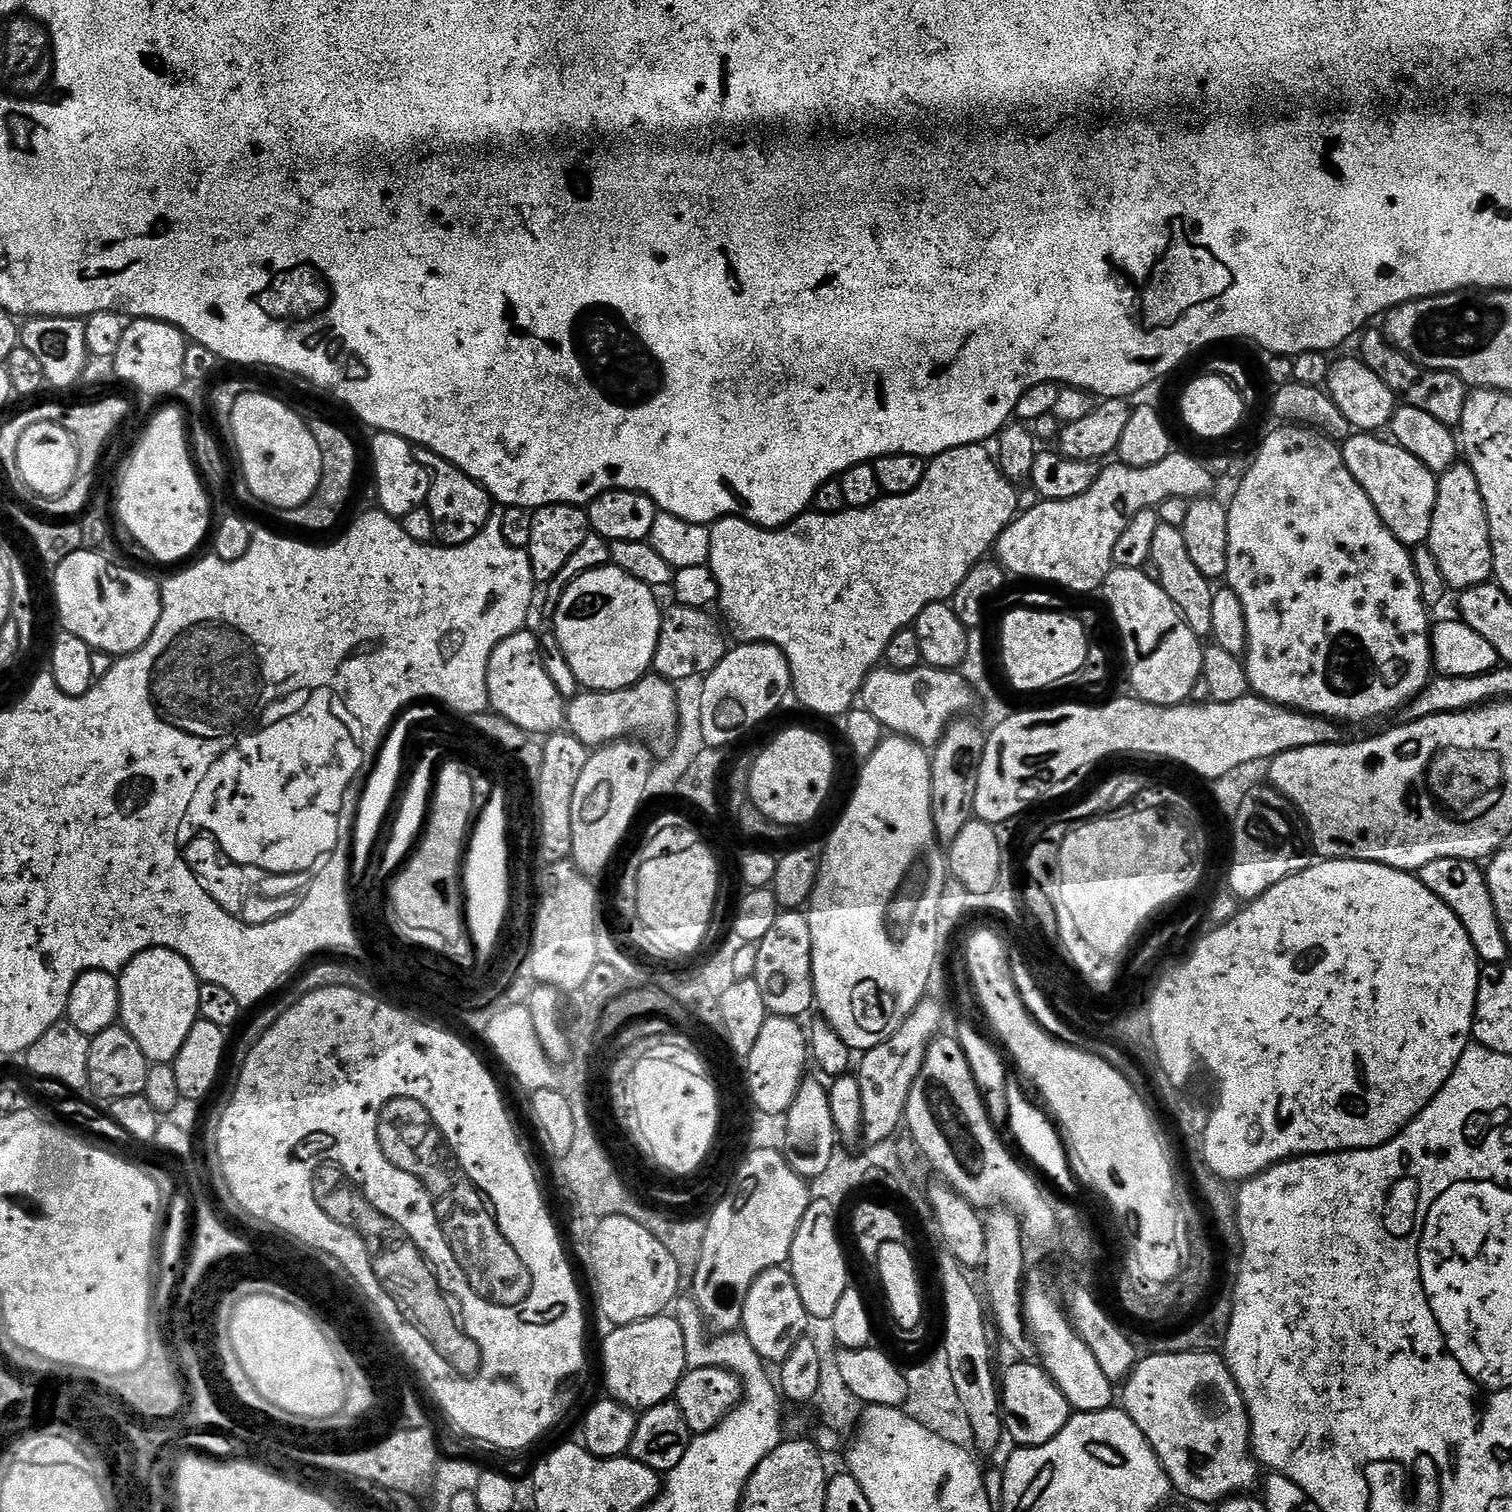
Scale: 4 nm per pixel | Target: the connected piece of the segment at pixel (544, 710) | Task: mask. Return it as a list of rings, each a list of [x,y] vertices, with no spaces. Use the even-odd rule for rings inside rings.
[[[531,630],[515,632],[510,638],[498,642],[490,654],[486,682],[491,711],[514,722],[514,726],[522,726],[522,730],[530,734],[555,734],[565,727],[566,700],[554,690],[554,682],[550,682],[542,666],[537,633]]]

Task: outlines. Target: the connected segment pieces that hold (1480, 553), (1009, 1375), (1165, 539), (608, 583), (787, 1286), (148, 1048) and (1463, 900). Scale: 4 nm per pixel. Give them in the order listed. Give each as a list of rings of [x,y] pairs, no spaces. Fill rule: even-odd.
[[[1458,462],[1450,470],[1439,473],[1426,546],[1434,554],[1438,570],[1442,570],[1442,578],[1446,578],[1449,589],[1476,588],[1493,579],[1486,506],[1482,502],[1482,490],[1478,490],[1478,478],[1474,478],[1474,470],[1467,462]]]
[[[1036,1362],[1033,1364],[1012,1364],[1005,1370],[1004,1378],[1002,1374],[1002,1411],[1003,1431],[1006,1433],[1007,1439],[1012,1439],[1013,1445],[1022,1448],[1033,1448],[1050,1442],[1050,1438],[1058,1435],[1066,1426],[1066,1422],[1074,1415],[1074,1409],[1068,1405],[1066,1394],[1062,1394],[1060,1387],[1048,1377],[1048,1373]]]
[[[1160,524],[1158,531],[1154,533],[1150,554],[1159,567],[1158,584],[1162,586],[1162,590],[1166,590],[1170,602],[1174,602],[1174,606],[1182,614],[1186,626],[1190,626],[1190,630],[1194,630],[1198,637],[1211,637],[1214,626],[1214,584],[1199,572],[1198,566],[1194,566],[1194,561],[1190,559],[1183,528]]]
[[[605,566],[603,568],[595,568],[586,574],[579,576],[577,580],[573,580],[564,593],[560,596],[559,602],[554,606],[556,617],[553,618],[554,635],[558,638],[558,646],[562,646],[562,654],[566,654],[566,662],[570,662],[570,670],[574,670],[574,678],[577,685],[581,689],[591,690],[593,692],[618,692],[625,688],[634,687],[644,676],[649,675],[652,668],[652,659],[654,658],[654,650],[658,646],[658,630],[660,629],[660,618],[662,615],[661,605],[656,605],[657,593],[653,589],[648,588],[642,582],[638,582],[638,578],[634,578],[630,574],[626,574],[626,570],[613,566]]]
[[[781,1266],[771,1268],[761,1274],[756,1281],[750,1286],[746,1294],[746,1306],[742,1310],[742,1335],[758,1350],[758,1354],[769,1365],[779,1366],[783,1364],[784,1359],[794,1350],[794,1346],[802,1339],[805,1339],[804,1332],[810,1325],[810,1317],[806,1306],[802,1306],[802,1297],[798,1294],[798,1286],[794,1286],[794,1278],[787,1267]]]
[[[151,948],[138,954],[118,976],[120,982],[119,1023],[138,1042],[138,1050],[153,1064],[171,1064],[176,1059],[186,1034],[200,1015],[198,990],[201,981],[196,972],[176,952]]]
[[[1438,858],[1438,862],[1430,862],[1430,866],[1422,866],[1418,873],[1420,881],[1462,922],[1466,934],[1470,934],[1470,942],[1480,955],[1484,964],[1503,964],[1509,959],[1510,945],[1504,940],[1504,932],[1496,917],[1496,911],[1490,898],[1487,875],[1479,863],[1458,858]]]

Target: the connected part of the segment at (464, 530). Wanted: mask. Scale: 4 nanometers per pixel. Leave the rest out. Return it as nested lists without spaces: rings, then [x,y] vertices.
[[[416,448],[416,457],[418,466],[422,466],[422,470],[426,470],[432,477],[426,506],[430,510],[430,518],[434,518],[436,540],[450,548],[470,542],[494,514],[492,497],[482,485],[474,482],[474,478],[470,478],[442,457],[436,456],[428,448]]]

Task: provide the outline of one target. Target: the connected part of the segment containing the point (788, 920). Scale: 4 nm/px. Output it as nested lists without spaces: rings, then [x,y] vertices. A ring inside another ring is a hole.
[[[800,910],[781,911],[780,917],[774,921],[774,927],[768,931],[756,945],[758,950],[758,966],[754,979],[758,982],[758,990],[762,990],[762,1002],[766,1002],[769,1013],[773,1016],[791,1016],[804,1018],[808,1011],[813,1011],[816,1003],[814,990],[814,974],[812,973],[812,939],[810,938],[810,922],[807,915]]]

